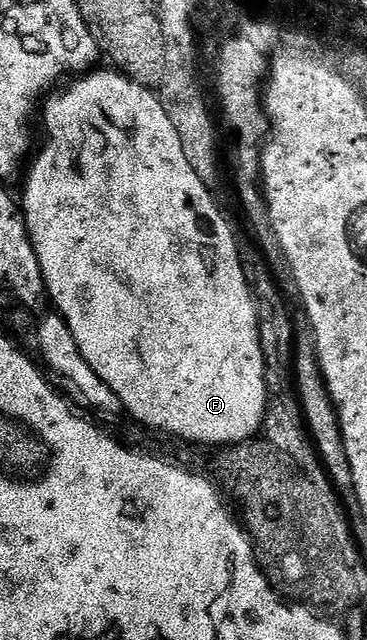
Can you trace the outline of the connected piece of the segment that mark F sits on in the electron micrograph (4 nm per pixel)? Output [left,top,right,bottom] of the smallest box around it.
[21,69,269,446]

